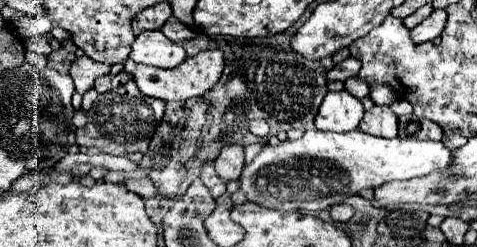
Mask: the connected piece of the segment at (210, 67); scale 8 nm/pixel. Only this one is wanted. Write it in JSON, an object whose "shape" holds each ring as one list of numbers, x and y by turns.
{"shape":[[208,49,208,51,200,51,194,57,186,57,174,69,156,69,156,67,148,67,148,65,138,65,138,63,132,63,130,59,128,59,128,63,124,63,124,69,130,75,134,75,134,81,144,95,158,97,162,101,180,101,180,99,200,97,204,91,212,89,212,85,218,83,220,75,224,71,224,57,222,57,220,49]]}

